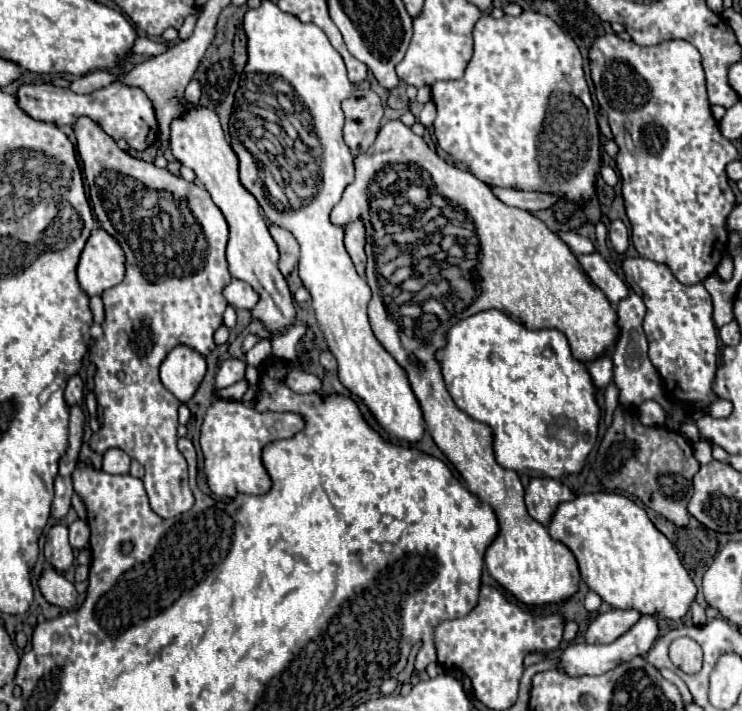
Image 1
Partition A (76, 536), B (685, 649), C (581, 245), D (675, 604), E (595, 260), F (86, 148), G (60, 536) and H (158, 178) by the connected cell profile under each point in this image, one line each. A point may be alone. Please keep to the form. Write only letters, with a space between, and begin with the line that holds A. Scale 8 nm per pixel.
A
B
C
D
E
F H
G

